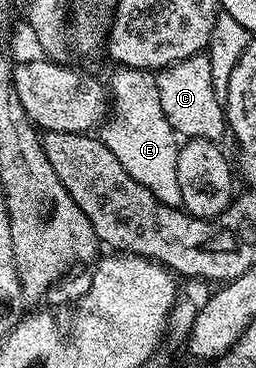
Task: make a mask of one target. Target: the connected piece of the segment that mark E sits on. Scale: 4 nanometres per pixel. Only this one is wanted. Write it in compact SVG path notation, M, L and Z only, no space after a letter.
M118 66L115 71L109 82L112 113L100 124L97 138L135 181L157 197L159 203L179 207L181 185L177 185L177 157L181 145L179 135L162 111L157 75L132 67Z

